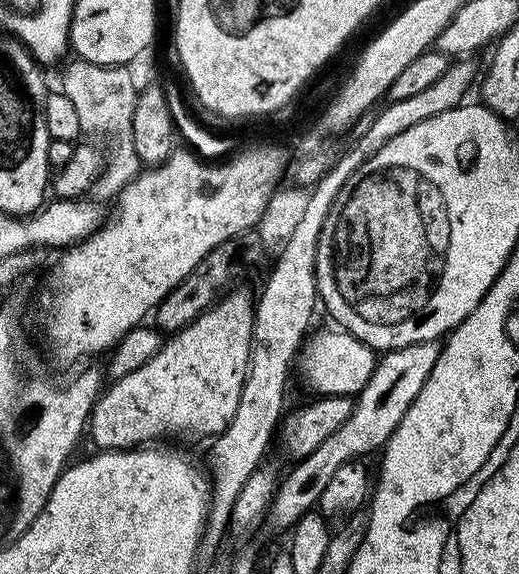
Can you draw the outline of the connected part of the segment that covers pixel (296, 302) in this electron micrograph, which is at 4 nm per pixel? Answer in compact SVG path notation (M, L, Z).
M457 59L450 64L449 69L447 71L443 71L443 79L437 80L435 83L431 83L431 87L426 87L424 91L418 91L415 95L409 96L407 99L399 99L398 101L389 101L386 104L386 109L381 110L377 118L374 119L373 122L370 123L369 126L366 127L365 130L362 131L361 134L358 135L357 138L353 141L353 146L350 147L349 150L346 151L345 154L342 155L341 158L334 160L332 164L330 164L329 168L326 170L325 174L317 182L315 182L311 188L308 190L309 198L305 201L305 206L301 209L301 214L297 217L297 222L293 225L293 230L289 233L289 238L285 241L285 246L281 249L281 254L277 257L277 262L273 265L273 270L269 273L269 278L265 281L265 286L261 289L261 297L256 298L255 308L253 310L253 350L251 351L251 355L249 356L249 370L247 371L247 375L245 376L245 382L243 383L243 395L239 395L239 407L235 407L235 415L231 419L231 423L227 428L223 430L223 432L216 434L215 440L212 442L213 445L213 473L211 469L211 500L209 502L209 520L205 522L205 535L203 538L204 548L207 550L213 549L216 550L218 546L217 544L220 541L223 541L223 538L226 536L228 527L229 527L229 516L231 515L231 507L235 503L235 499L239 499L239 491L243 487L243 483L247 483L247 479L251 479L251 475L260 467L263 462L266 460L265 452L269 449L269 440L274 440L275 434L278 432L279 426L281 424L281 418L283 414L286 412L287 406L285 406L285 384L289 381L289 368L294 368L295 362L299 357L299 350L307 336L310 332L311 326L309 324L313 321L313 312L316 309L319 309L319 298L317 296L317 271L316 271L316 263L317 263L317 252L319 251L319 237L321 232L323 231L323 223L327 223L327 215L331 211L331 207L335 203L335 199L339 195L339 191L343 191L343 187L347 183L347 179L349 177L356 177L357 172L359 171L359 167L363 163L367 163L367 159L371 159L371 155L375 155L375 151L379 151L382 147L387 147L387 143L391 143L391 139L395 139L395 135L403 135L403 131L407 131L407 127L415 127L415 123L423 123L423 119L431 119L435 115L443 115L443 111L451 111L455 108L456 105L462 104L466 100L465 92L468 91L469 88L474 88L475 82L479 77L479 69L477 73L477 69L472 65L472 60L469 59Z

